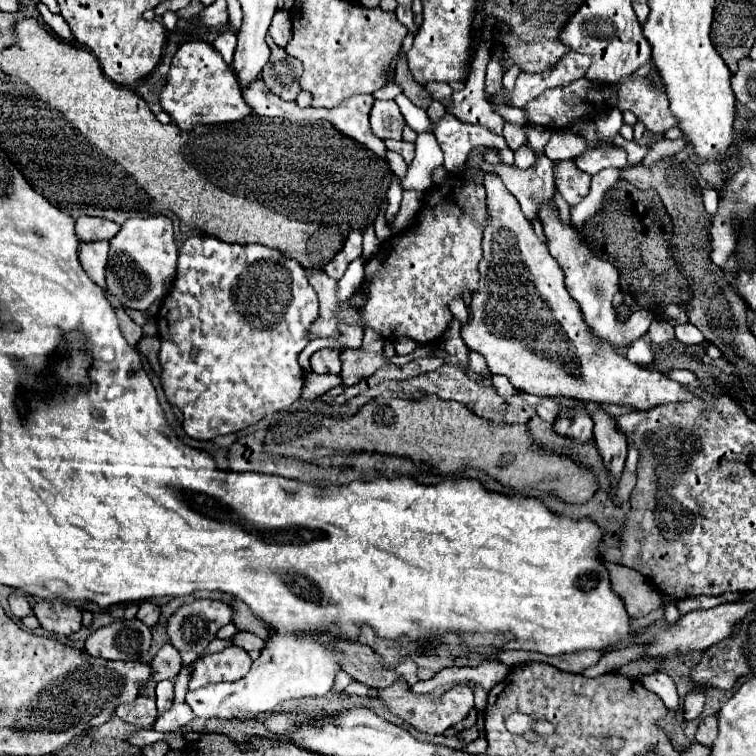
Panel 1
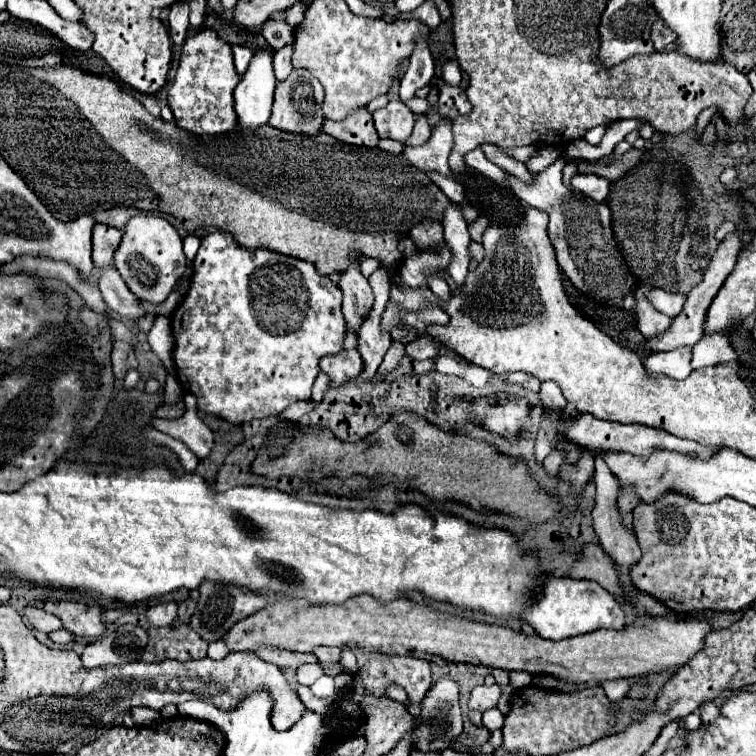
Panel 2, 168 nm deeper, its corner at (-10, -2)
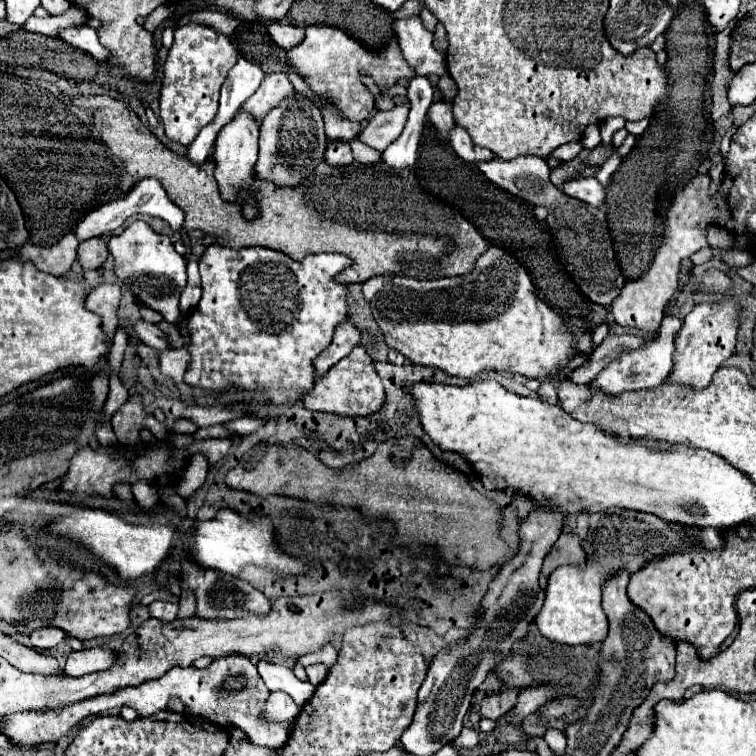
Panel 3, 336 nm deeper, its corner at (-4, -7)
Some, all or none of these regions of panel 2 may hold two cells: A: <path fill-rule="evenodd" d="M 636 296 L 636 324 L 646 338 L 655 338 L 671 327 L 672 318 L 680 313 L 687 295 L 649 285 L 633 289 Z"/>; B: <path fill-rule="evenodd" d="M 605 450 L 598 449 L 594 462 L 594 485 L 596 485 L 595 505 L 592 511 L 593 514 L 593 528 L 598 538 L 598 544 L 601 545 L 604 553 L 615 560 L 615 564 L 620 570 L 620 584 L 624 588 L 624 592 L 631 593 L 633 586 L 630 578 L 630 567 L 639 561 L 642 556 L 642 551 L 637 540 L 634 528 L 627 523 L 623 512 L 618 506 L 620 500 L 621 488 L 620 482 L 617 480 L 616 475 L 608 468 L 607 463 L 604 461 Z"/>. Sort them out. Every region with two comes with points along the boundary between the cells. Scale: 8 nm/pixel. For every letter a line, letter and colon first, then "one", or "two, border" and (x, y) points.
A: two, border (651, 287), (644, 294), (645, 297), (655, 308), (672, 317)
B: one

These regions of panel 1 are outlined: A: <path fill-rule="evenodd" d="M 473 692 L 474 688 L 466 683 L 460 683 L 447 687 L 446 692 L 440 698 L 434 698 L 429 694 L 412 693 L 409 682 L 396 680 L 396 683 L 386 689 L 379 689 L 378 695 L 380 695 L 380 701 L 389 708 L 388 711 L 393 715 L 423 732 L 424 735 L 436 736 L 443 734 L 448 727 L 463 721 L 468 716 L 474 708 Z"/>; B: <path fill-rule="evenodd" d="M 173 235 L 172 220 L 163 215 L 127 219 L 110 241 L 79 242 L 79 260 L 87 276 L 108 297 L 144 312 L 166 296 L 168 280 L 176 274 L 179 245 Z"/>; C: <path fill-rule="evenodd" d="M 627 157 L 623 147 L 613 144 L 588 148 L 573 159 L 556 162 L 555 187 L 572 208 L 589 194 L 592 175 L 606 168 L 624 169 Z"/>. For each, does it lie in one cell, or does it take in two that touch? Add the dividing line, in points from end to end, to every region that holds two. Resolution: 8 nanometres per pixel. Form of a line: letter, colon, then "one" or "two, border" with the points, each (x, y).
A: one
B: two, border (109, 241), (105, 265), (107, 292)
C: two, border (571, 160), (578, 169), (591, 176)

